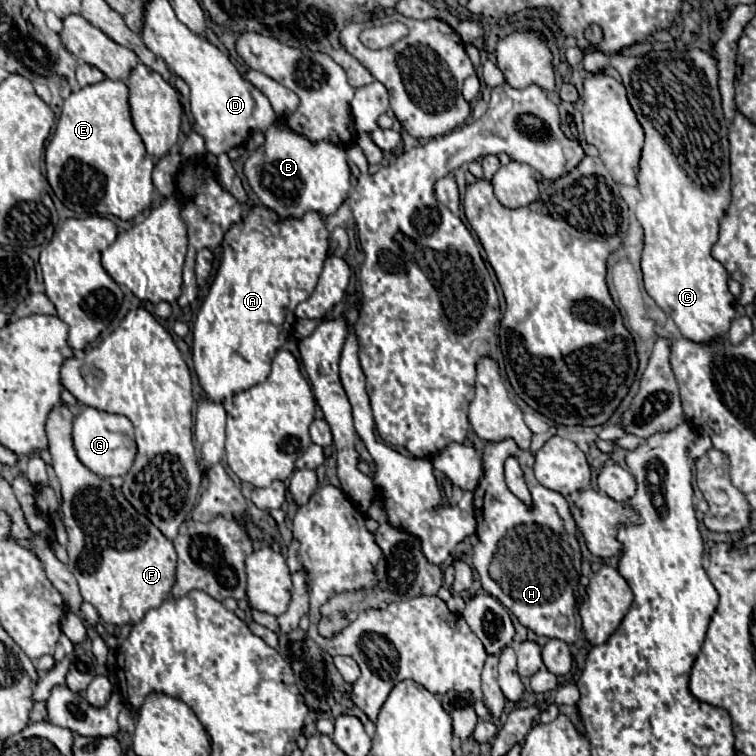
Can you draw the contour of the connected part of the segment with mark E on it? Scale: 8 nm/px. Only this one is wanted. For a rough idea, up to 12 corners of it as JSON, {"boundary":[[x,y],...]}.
{"boundary":[[123,81],[71,93],[45,149],[77,215],[151,205]]}

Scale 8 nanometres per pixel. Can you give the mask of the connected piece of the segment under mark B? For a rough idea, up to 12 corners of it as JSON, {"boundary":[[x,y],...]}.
{"boundary":[[277,123],[245,161],[281,219],[327,219],[351,187],[343,147]]}

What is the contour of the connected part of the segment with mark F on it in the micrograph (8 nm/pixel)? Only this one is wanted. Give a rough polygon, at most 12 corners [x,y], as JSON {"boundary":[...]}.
{"boundary":[[47,419],[67,569],[99,617],[139,623],[173,587],[173,543]]}

